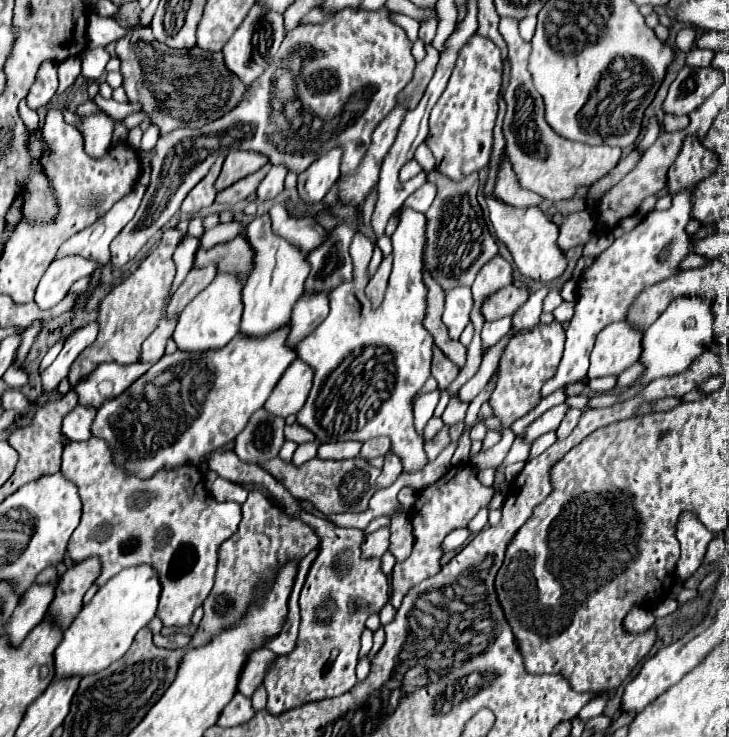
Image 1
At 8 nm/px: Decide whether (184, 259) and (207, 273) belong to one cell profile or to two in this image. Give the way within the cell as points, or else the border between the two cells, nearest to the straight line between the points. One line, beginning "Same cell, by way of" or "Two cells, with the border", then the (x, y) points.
Two cells, with the border (169, 298), (173, 296), (173, 293), (179, 288), (179, 285), (186, 279), (188, 272), (190, 272), (190, 270), (193, 267), (195, 267)

